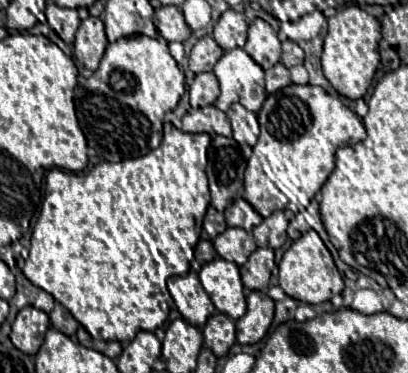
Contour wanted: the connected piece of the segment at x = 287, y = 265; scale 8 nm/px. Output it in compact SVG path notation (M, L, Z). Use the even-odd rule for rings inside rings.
M315 230L305 232L299 240L291 244L291 248L283 254L283 260L278 264L279 286L285 290L287 296L305 302L305 304L321 304L331 300L335 294L343 292L341 274Z

